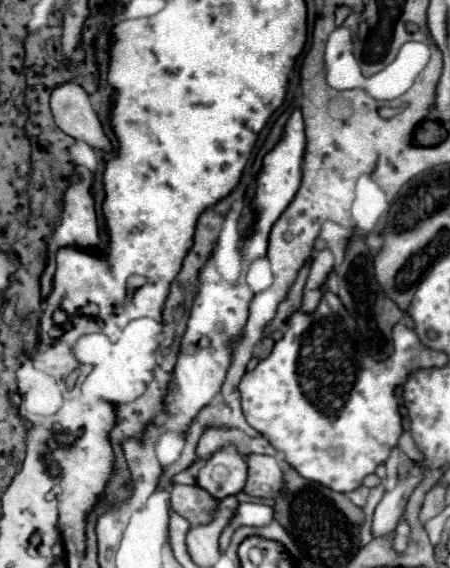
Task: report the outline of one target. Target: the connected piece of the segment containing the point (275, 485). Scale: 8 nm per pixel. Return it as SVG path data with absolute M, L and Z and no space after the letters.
M250 454L246 458L248 480L244 492L258 498L276 498L278 488L282 488L282 468L280 460L274 456Z

